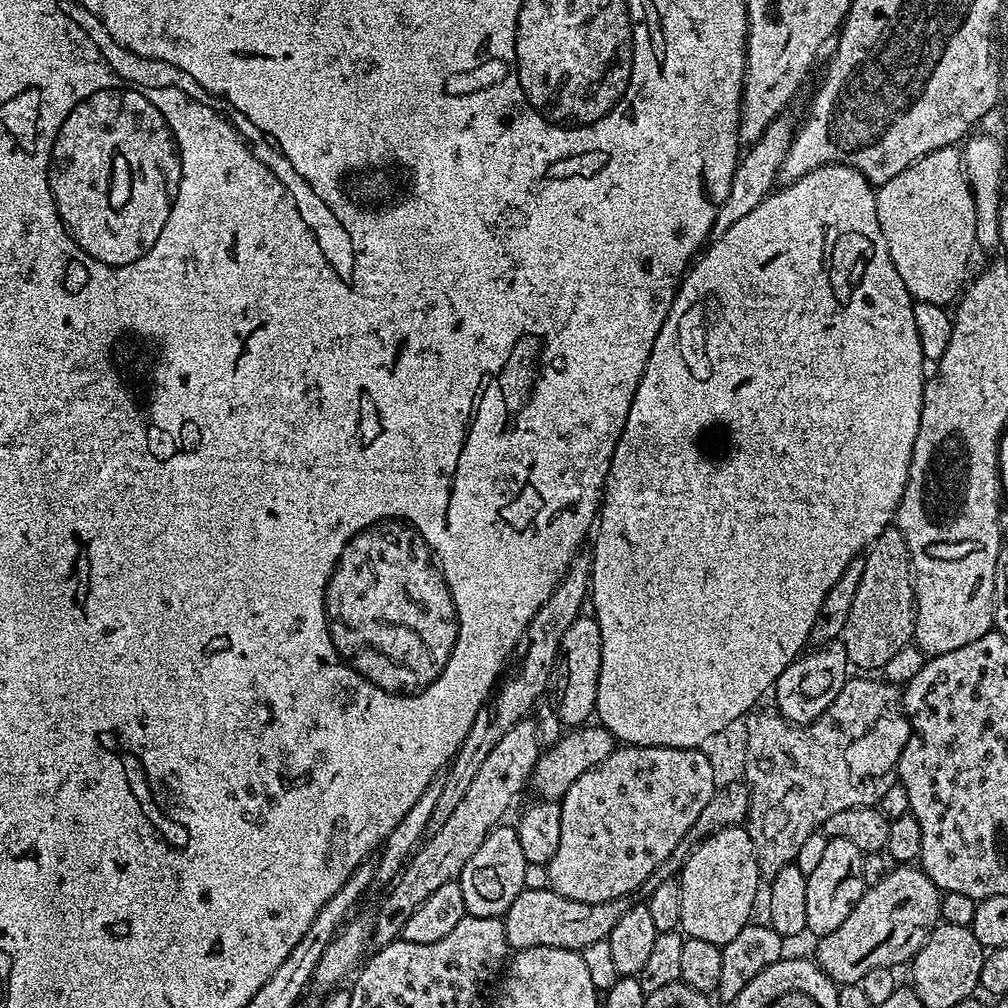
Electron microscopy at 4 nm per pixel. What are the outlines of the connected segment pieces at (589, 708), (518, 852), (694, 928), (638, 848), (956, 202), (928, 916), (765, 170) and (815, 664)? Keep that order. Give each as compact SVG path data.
M592 614L580 615L574 622L570 622L570 630L562 634L560 655L556 657L556 665L552 667L550 681L550 696L556 699L554 707L561 725L583 725L595 713L602 662L601 646L602 630L598 626L595 615Z
M497 826L488 837L474 850L474 858L466 862L458 877L462 886L464 911L469 916L503 917L510 910L514 898L524 891L526 866L529 864L526 854L522 854L522 842L518 842L515 827Z
M747 827L722 828L699 846L693 847L688 861L678 873L678 879L682 890L680 928L691 938L702 938L702 942L714 942L721 946L728 944L730 938L735 938L753 919L752 907L756 904L756 895L762 892L762 877L754 858L754 842L750 842Z
M620 746L616 751L607 756L604 761L581 774L578 779L572 783L570 790L559 801L560 817L562 818L562 842L558 842L558 854L547 864L548 866L548 883L553 892L566 898L574 898L578 902L610 902L611 900L622 900L631 897L631 892L636 892L641 887L647 885L649 878L674 854L674 850L679 844L685 843L688 838L690 826L698 822L698 814L706 807L706 802L716 793L717 784L714 782L714 770L710 762L706 762L706 754L702 750L695 748L637 748L635 746Z
M953 146L934 150L902 170L902 174L890 178L890 182L879 185L876 188L876 209L890 258L913 301L951 305L965 287L968 255L974 252L976 242L976 206L961 149Z
M896 866L886 871L877 885L865 887L862 898L850 910L846 922L838 926L830 934L819 937L815 941L816 953L814 959L820 969L836 983L837 986L845 984L858 984L866 973L879 968L895 969L896 964L907 965L912 957L926 942L929 934L941 923L940 897L942 893L936 888L934 882L919 866Z
M781 114L770 122L765 132L752 142L747 151L737 160L730 194L726 198L726 202L722 202L722 206L716 210L711 234L712 240L722 238L722 234L726 234L726 230L730 230L730 226L734 226L734 222L738 222L738 218L746 218L746 214L750 214L750 210L754 210L754 206L758 206L758 202L762 202L774 191L778 184L780 167L790 150L792 137L796 135L796 130L797 125L792 124L788 114Z
M843 639L821 643L819 646L816 646L813 652L807 652L805 651L797 656L790 666L786 666L786 670L782 670L782 674L777 678L774 685L774 696L776 692L775 711L779 712L784 719L792 724L799 724L801 726L812 724L817 720L830 706L830 702L834 702L834 698L838 698L842 686L850 678L850 665Z

